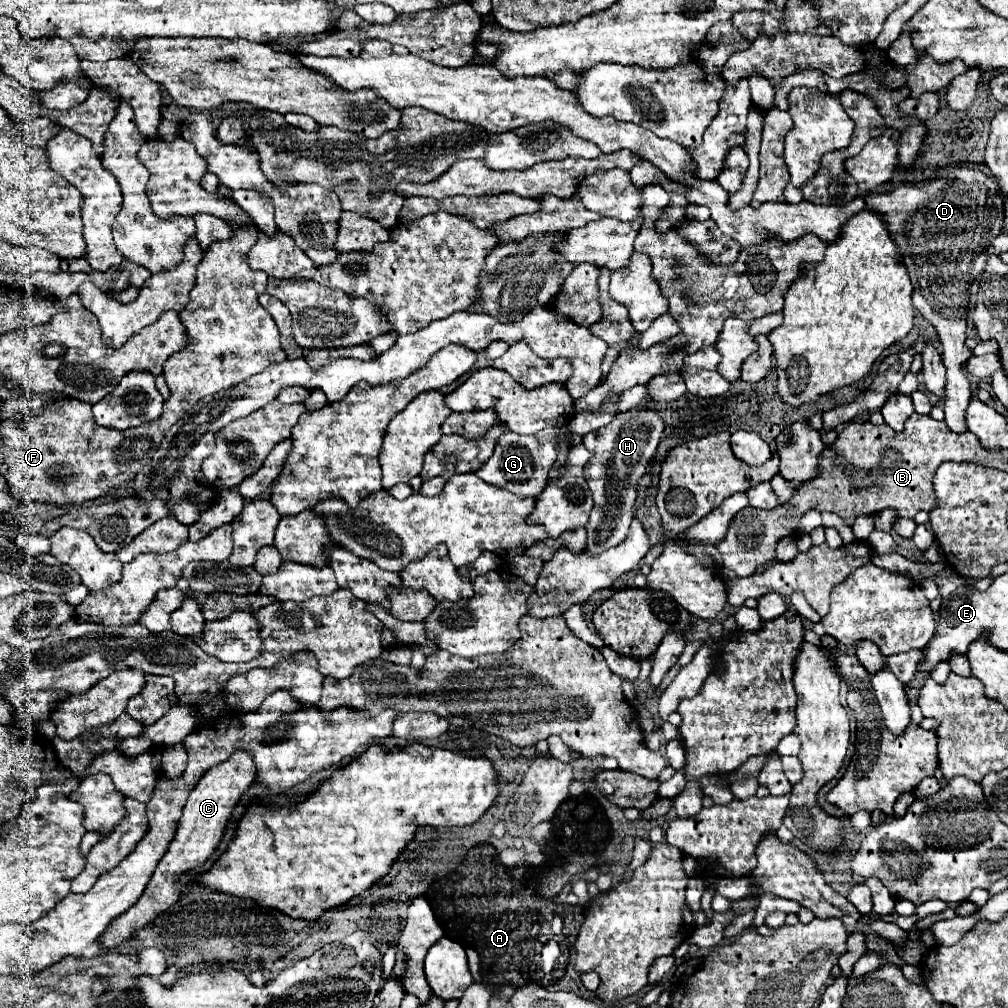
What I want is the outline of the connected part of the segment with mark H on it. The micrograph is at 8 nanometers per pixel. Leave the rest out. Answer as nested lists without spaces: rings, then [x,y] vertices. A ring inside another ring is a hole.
[[[632,408],[618,414],[608,426],[584,436],[584,446],[594,452],[594,458],[584,468],[584,478],[594,494],[594,510],[590,514],[586,532],[586,552],[590,556],[602,554],[604,550],[618,546],[630,528],[634,518],[632,504],[636,500],[636,484],[644,476],[648,460],[654,456],[664,432],[664,420],[656,408]]]

